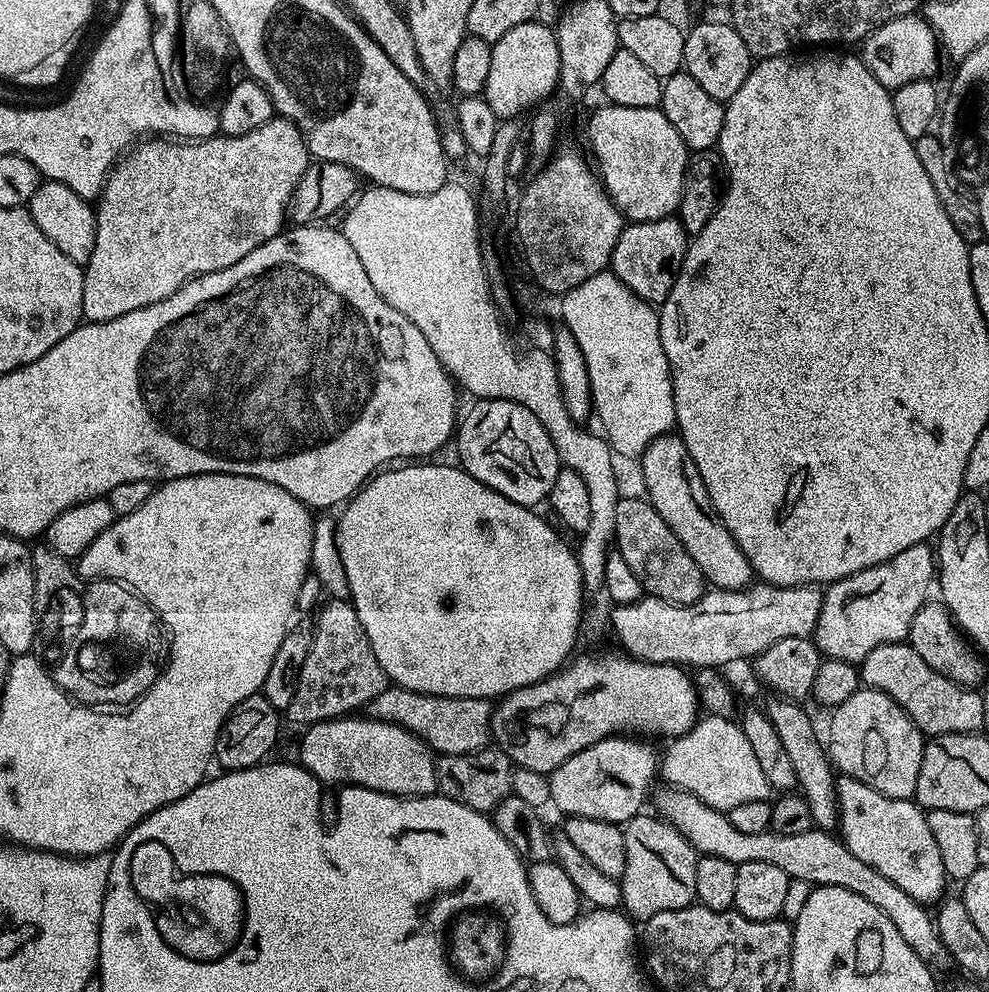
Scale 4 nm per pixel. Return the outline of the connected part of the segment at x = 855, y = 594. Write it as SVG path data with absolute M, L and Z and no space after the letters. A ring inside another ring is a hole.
M925 542L910 546L910 550L902 550L902 554L894 554L894 558L890 558L884 564L870 566L845 580L827 585L823 589L822 614L818 614L818 626L814 633L817 648L827 659L845 660L859 665L866 658L866 654L870 654L870 650L907 641L910 622L914 622L914 614L918 614L920 607L929 599L928 591L931 588L933 591L937 576L937 553L931 543Z

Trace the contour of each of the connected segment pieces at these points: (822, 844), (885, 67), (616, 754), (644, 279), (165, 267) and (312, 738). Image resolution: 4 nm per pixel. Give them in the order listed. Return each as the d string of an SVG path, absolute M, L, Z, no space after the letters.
M671 786L661 789L654 796L655 811L674 825L697 853L726 858L726 862L737 866L746 862L770 862L770 866L778 866L778 870L785 872L793 881L805 880L808 886L842 886L846 890L854 890L854 894L866 898L866 902L874 902L874 906L878 906L878 910L882 910L882 914L894 922L898 934L906 938L906 946L910 946L925 964L937 966L936 964L949 963L950 957L936 929L933 913L925 905L910 898L902 886L894 886L886 874L878 874L874 866L866 866L862 858L854 858L843 839L837 838L831 831L813 826L802 834L782 834L771 830L762 834L745 834L728 821L725 813L706 806L690 793Z
M923 15L899 16L878 26L863 41L862 59L864 65L882 82L882 86L895 90L915 80L935 77L936 67L942 61L942 49L936 38L936 31L930 27Z
M609 738L574 754L548 776L551 807L568 818L581 816L621 826L641 815L640 807L649 803L652 783L658 780L658 752L648 744L640 738Z
M675 215L661 220L625 223L614 246L610 270L631 292L638 294L638 298L642 298L647 304L659 306L670 294L682 270L682 262L688 253L689 243L690 234Z
M283 118L270 119L262 126L258 126L258 130L241 136L217 134L208 137L206 140L195 142L177 142L172 138L148 138L137 143L108 173L108 179L104 182L99 201L94 208L96 214L96 249L94 254L90 254L90 262L83 265L83 319L94 324L110 322L114 318L122 318L122 314L130 314L130 310L149 308L154 302L162 302L162 298L170 298L170 294L174 294L186 281L194 279L195 276L201 276L207 272L217 272L226 266L234 266L242 258L246 258L246 254L250 254L250 250L270 242L270 238L274 238L285 231L286 213L292 203L292 195L302 178L302 174L306 174L309 163L310 157L304 135L289 120Z
M352 714L347 718L323 720L317 724L309 724L303 729L304 737L300 740L299 763L309 774L320 781L321 785L351 786L353 788L369 788L385 792L391 796L430 796L437 791L436 765L437 757L422 738L410 734L402 726L394 726L390 722L382 722L371 718L359 720L359 715Z

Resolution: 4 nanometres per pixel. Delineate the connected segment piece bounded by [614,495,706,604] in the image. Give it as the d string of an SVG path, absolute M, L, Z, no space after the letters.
M625 495L618 502L616 515L616 535L614 544L619 549L630 570L638 574L638 582L642 582L645 593L657 596L671 604L693 604L704 597L706 581L702 570L686 554L682 542L662 522L658 510L654 510L647 499Z

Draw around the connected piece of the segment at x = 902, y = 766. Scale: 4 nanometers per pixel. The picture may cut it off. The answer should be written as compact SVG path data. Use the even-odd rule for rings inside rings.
M861 686L846 702L831 709L826 751L837 773L853 776L883 796L911 800L916 795L918 772L926 737L919 726L890 698L877 688Z

